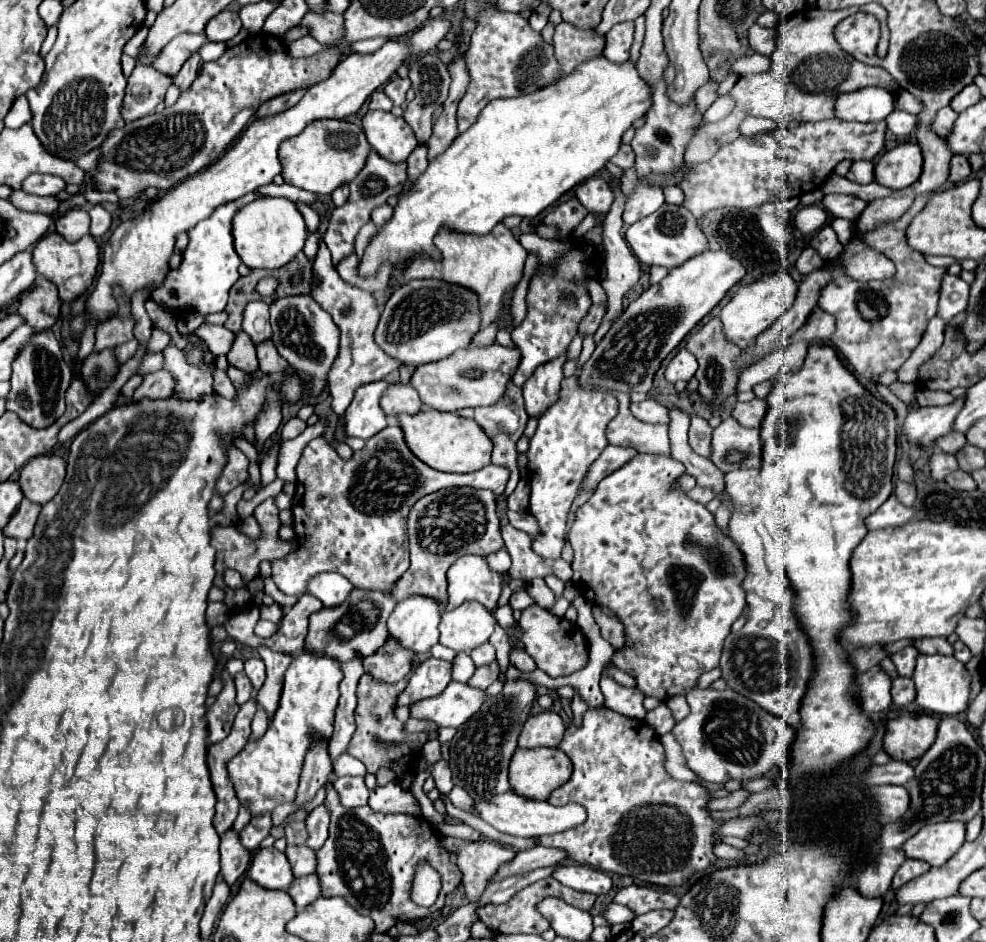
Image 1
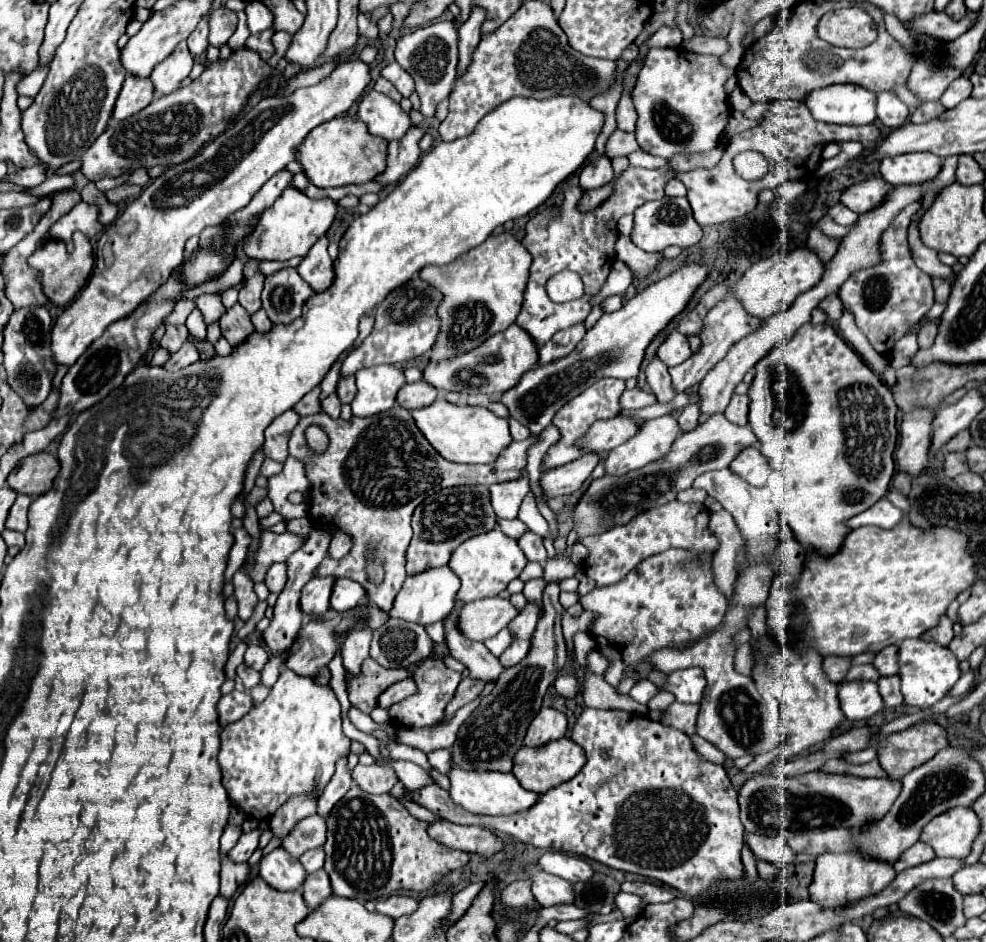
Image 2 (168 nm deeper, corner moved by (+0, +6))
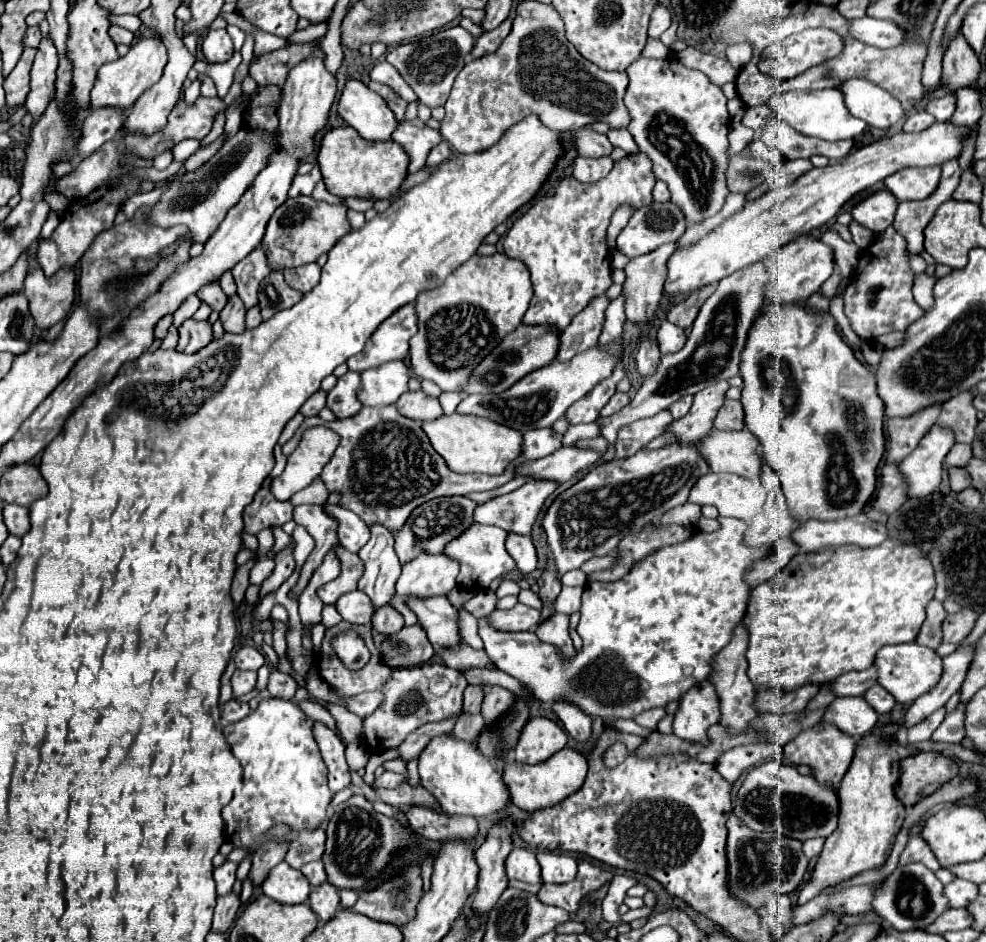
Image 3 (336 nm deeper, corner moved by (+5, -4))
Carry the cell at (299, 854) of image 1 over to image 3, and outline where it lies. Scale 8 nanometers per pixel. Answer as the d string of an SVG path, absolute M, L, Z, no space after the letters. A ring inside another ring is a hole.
M311 861L309 865L303 865L303 867L301 867L301 873L309 879L309 883L311 883L313 887L321 885L321 883L327 879L325 869L323 869L323 863L321 863L321 861Z

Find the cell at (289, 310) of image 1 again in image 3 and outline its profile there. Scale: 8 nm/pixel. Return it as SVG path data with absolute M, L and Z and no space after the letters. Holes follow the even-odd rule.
M273 271L269 273L259 287L259 307L261 307L261 315L267 321L269 317L273 317L277 311L281 309L289 309L293 307L299 299L303 297L303 293L291 289L281 271Z

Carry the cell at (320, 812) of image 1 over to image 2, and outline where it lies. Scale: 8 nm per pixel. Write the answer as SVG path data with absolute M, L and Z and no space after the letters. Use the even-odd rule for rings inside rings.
M348 757L338 759L336 763L336 773L330 779L330 783L324 787L322 799L318 799L318 815L326 817L330 813L330 809L336 805L338 799L342 799L346 795L346 791L354 785L352 773L348 769Z

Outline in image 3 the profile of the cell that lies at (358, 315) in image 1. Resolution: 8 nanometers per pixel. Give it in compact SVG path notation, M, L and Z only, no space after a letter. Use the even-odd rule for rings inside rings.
M317 263L301 265L297 269L285 269L283 273L285 273L285 281L301 293L307 293L309 289L313 289L321 279L321 267Z

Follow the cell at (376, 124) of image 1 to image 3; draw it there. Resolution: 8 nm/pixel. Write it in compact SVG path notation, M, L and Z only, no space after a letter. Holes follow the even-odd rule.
M347 81L339 101L339 115L367 141L391 141L399 125L383 97L361 81Z

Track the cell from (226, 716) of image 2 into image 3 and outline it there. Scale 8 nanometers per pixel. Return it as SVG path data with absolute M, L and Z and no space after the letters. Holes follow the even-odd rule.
M231 699L231 701L227 701L227 703L223 705L221 717L223 717L227 723L237 723L237 721L245 719L249 713L251 713L251 709L249 709L247 703L239 703L239 701Z

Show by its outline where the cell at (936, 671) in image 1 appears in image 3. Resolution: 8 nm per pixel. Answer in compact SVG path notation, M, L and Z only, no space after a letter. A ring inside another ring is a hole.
M903 643L903 645L885 645L875 659L875 667L879 671L879 683L897 699L901 705L911 705L921 693L929 693L933 685L941 679L943 663L941 657L927 647L917 643Z

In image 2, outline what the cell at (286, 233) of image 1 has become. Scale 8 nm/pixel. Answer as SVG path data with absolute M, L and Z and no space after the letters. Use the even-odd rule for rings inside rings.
M296 187L286 191L262 213L262 223L254 229L254 235L246 239L246 257L258 261L288 261L292 257L306 257L310 247L328 233L336 219L338 203L334 199L310 199Z

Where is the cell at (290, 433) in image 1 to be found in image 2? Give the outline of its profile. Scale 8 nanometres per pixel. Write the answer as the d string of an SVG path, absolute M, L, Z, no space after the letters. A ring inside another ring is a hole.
M316 387L314 391L310 391L310 395L306 395L302 399L302 403L298 403L298 407L294 407L294 411L298 415L310 415L310 413L322 411L322 407L320 407L320 387Z

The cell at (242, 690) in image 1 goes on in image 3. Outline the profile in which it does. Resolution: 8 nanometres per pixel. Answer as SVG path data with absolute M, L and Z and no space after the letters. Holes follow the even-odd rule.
M235 671L233 673L233 693L235 697L241 697L241 695L247 695L255 689L255 681L257 681L257 673L255 671Z

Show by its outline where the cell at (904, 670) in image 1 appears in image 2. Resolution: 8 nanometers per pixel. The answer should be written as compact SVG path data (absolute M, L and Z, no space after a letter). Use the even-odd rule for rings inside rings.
M894 645L876 653L872 665L880 675L896 675L898 671L898 649Z

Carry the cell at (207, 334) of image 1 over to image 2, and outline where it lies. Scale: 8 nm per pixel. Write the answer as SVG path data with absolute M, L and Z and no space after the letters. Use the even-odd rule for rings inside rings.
M218 293L200 295L200 297L196 299L196 305L198 305L198 309L202 311L206 323L218 321L218 319L224 315L224 311L226 311L226 307L222 305L222 297L220 297Z

